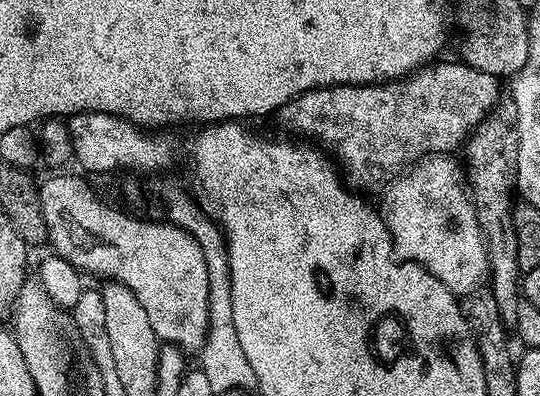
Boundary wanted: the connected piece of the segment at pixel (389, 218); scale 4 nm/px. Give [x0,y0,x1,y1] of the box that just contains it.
[381,154,488,298]

